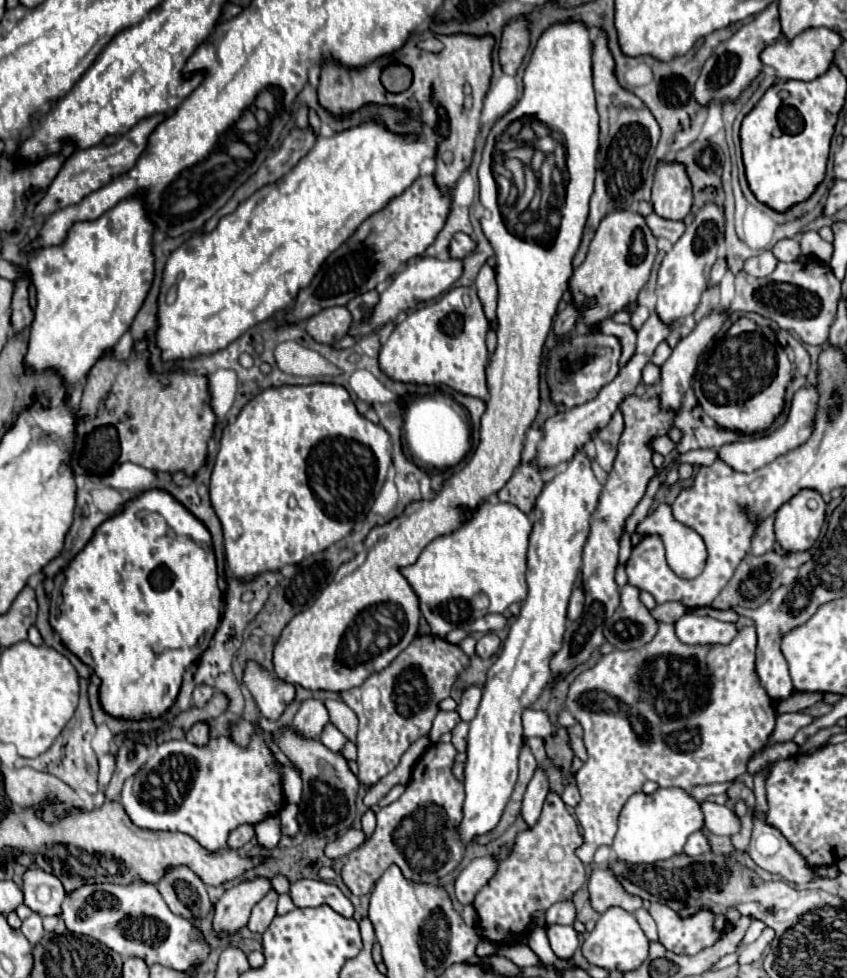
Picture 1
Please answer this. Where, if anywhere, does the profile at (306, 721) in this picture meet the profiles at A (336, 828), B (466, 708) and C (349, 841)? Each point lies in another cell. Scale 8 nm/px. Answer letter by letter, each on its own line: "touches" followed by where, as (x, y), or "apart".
A: touches (300, 736)
B: apart
C: apart

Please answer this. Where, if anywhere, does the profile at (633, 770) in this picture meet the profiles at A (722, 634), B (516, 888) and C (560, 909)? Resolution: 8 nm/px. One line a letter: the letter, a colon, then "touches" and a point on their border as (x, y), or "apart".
A: touches (700, 644)
B: touches (582, 842)
C: apart

